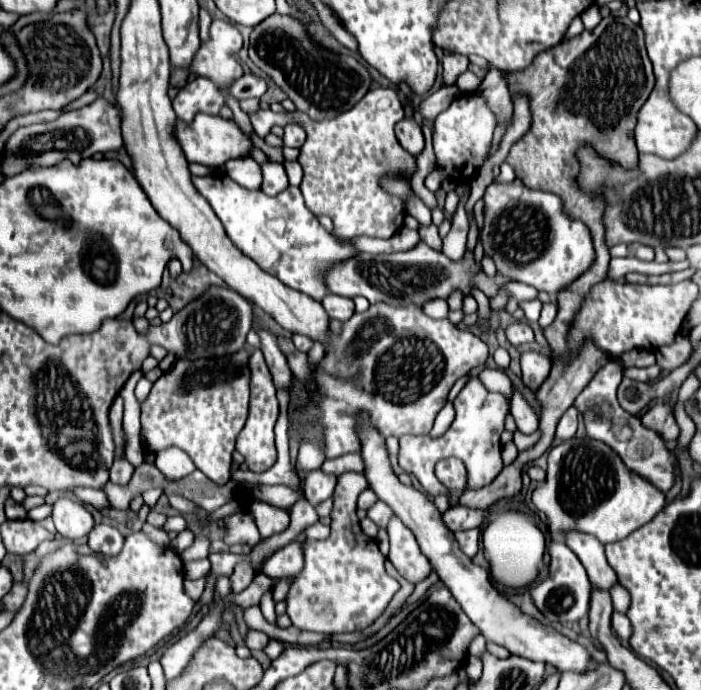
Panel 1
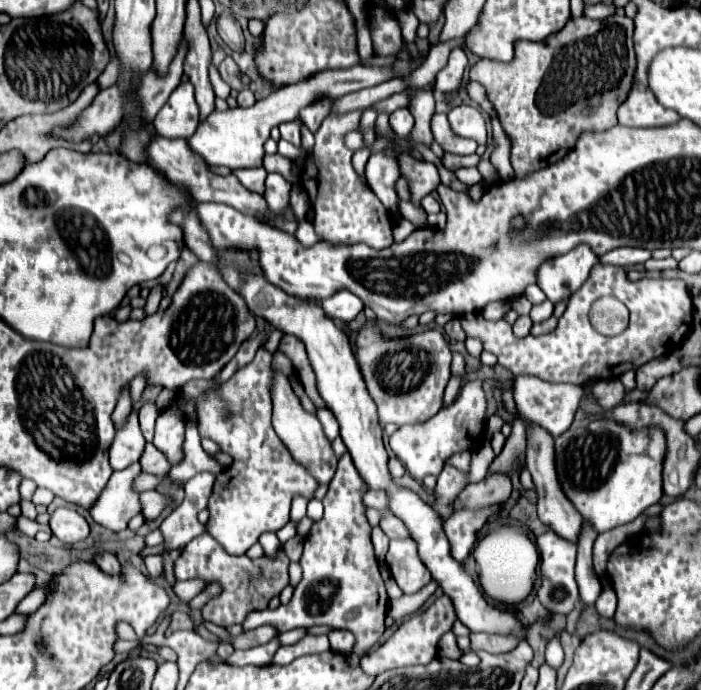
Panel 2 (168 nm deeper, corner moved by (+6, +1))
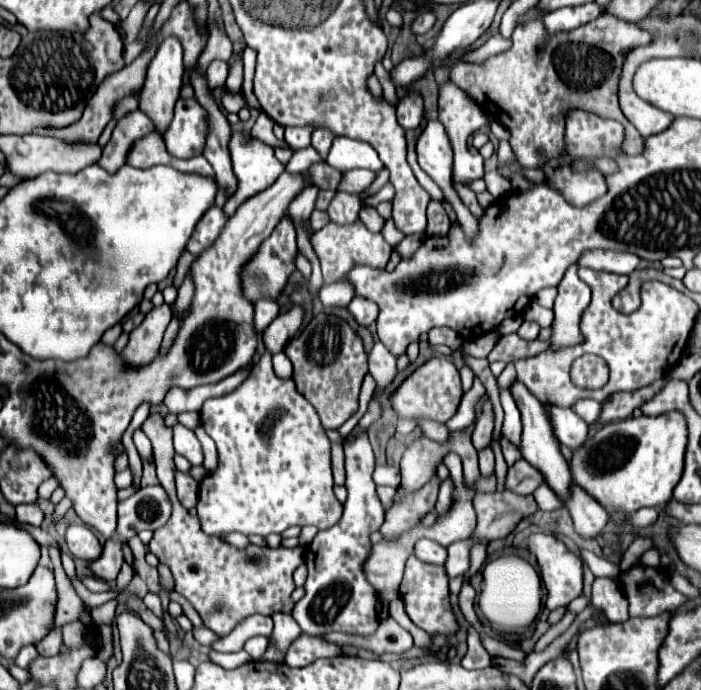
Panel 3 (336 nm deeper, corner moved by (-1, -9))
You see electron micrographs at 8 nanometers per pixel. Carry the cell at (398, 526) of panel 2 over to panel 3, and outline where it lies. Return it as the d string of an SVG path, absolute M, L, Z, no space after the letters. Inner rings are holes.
M423 538L415 544L415 556L423 562L429 562L429 564L445 564L447 550L443 546L439 546L437 542Z

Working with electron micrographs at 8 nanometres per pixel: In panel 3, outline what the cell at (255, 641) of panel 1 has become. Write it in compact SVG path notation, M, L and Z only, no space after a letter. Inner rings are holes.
M159 414L149 416L141 428L153 444L157 478L173 504L167 524L153 532L149 548L171 568L175 592L185 596L203 618L205 626L219 636L227 636L243 618L251 614L291 612L291 592L295 590L293 572L299 564L303 564L303 548L259 548L251 544L245 552L241 552L227 542L215 542L215 538L207 538L201 532L199 520L191 516L175 496L177 468L173 462L175 450L171 442L171 428L163 426Z

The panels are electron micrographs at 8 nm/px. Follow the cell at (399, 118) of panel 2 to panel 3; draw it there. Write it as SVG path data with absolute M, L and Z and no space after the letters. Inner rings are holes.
M409 96L403 98L397 106L397 120L403 130L415 130L423 118L423 104L419 98Z

